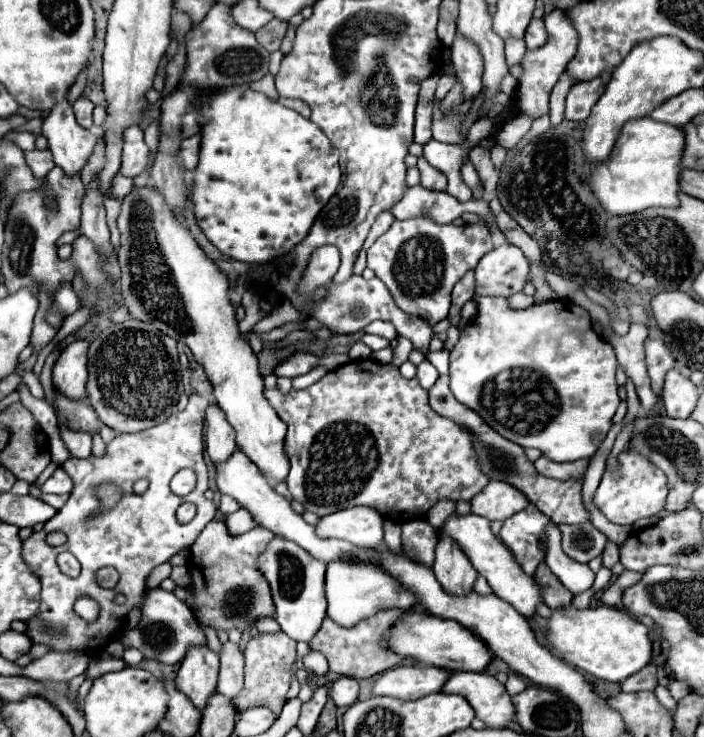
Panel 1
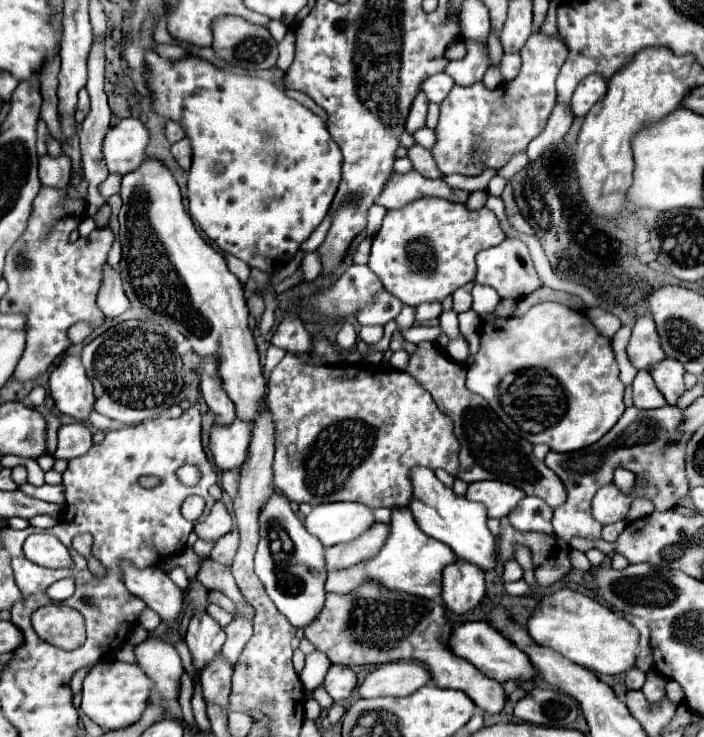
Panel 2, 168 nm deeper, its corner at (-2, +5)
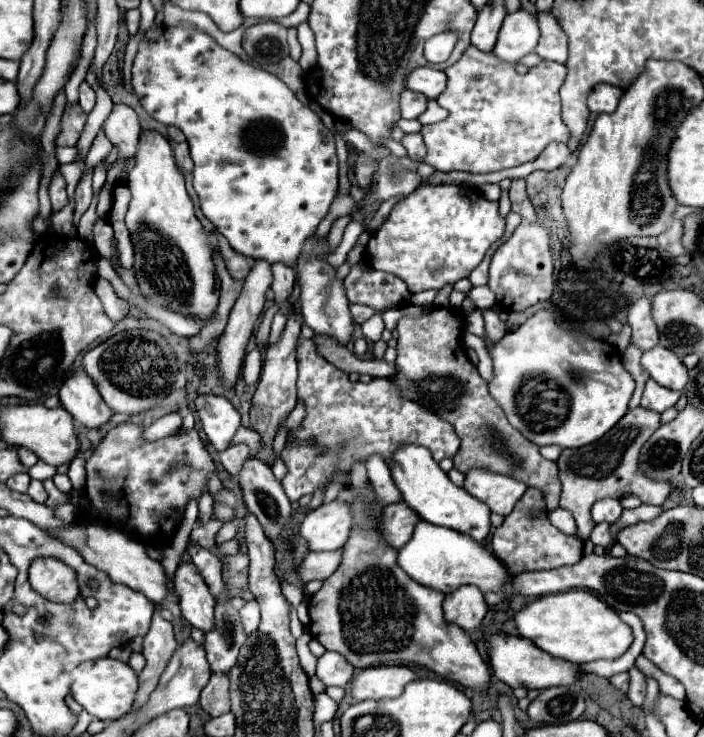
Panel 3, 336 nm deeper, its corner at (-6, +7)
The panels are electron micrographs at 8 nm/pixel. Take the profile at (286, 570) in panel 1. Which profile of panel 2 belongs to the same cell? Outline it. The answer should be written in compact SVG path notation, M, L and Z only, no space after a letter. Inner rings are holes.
M272 494L260 514L260 542L254 558L256 576L262 580L276 608L294 628L306 628L322 610L326 598L326 560L324 546L314 538L292 512L288 498Z

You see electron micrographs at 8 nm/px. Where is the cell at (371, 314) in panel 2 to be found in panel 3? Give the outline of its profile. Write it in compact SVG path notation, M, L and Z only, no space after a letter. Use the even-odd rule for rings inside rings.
M356 262L350 268L344 286L352 304L368 304L376 310L406 306L410 302L410 292L398 276L368 268L364 262Z

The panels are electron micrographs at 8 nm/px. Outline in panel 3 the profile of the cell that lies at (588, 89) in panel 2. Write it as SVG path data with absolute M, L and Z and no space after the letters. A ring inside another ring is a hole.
M598 84L590 98L588 98L588 108L594 114L602 114L602 112L614 112L618 106L618 100L622 98L624 90L612 84Z

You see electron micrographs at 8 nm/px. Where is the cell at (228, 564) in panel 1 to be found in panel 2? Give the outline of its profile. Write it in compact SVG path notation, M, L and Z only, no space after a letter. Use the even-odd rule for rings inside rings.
M216 502L208 518L202 524L194 526L194 532L198 534L198 538L206 542L216 542L228 530L230 530L230 514L222 502Z

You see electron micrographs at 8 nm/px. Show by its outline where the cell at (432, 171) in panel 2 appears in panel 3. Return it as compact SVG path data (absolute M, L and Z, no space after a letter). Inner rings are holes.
M404 134L402 138L402 146L406 148L408 156L416 162L422 160L422 156L426 154L426 146L424 146L424 140L420 134Z

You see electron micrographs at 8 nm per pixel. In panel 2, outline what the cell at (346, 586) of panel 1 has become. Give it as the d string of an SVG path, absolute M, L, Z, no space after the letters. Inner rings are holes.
M392 508L390 534L386 538L386 544L380 548L380 552L350 568L328 572L326 592L348 596L348 594L356 592L362 584L376 582L378 586L394 590L394 592L406 592L406 594L412 594L418 598L436 598L442 588L442 570L444 570L444 566L452 564L454 560L458 560L458 558L446 544L426 536L418 528L418 524L414 522L414 516L408 508Z

